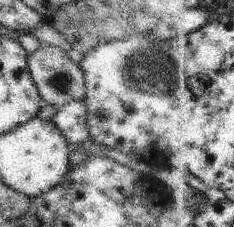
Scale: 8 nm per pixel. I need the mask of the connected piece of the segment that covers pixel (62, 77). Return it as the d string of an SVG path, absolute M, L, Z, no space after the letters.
M42 43L38 50L29 55L28 67L45 105L54 105L59 110L72 101L84 100L86 93L84 72L60 47Z

